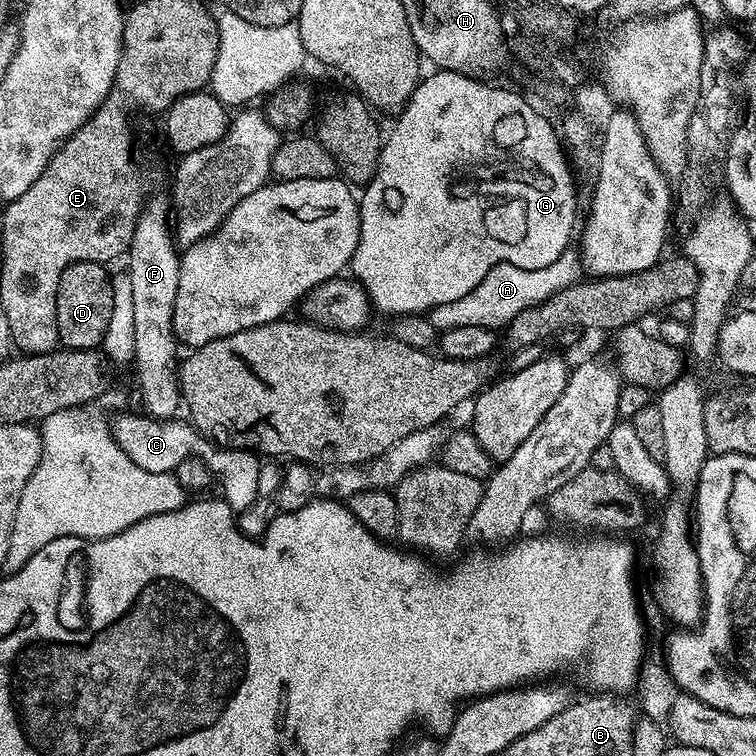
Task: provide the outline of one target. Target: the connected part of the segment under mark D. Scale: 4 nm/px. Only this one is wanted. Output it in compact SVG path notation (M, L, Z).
M74 262L62 270L56 288L56 325L60 344L65 349L96 350L103 345L114 307L114 292L109 269L98 262Z

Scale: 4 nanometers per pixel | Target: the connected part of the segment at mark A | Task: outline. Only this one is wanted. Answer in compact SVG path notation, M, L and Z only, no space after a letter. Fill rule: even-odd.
M576 250L564 251L558 262L550 262L550 266L542 266L542 270L522 270L522 266L501 262L488 271L486 278L482 278L482 282L478 282L478 286L474 286L470 294L458 298L456 302L436 304L426 318L437 330L460 326L500 330L521 314L522 310L546 302L552 295L579 281L582 276L580 272L582 273L582 257Z

